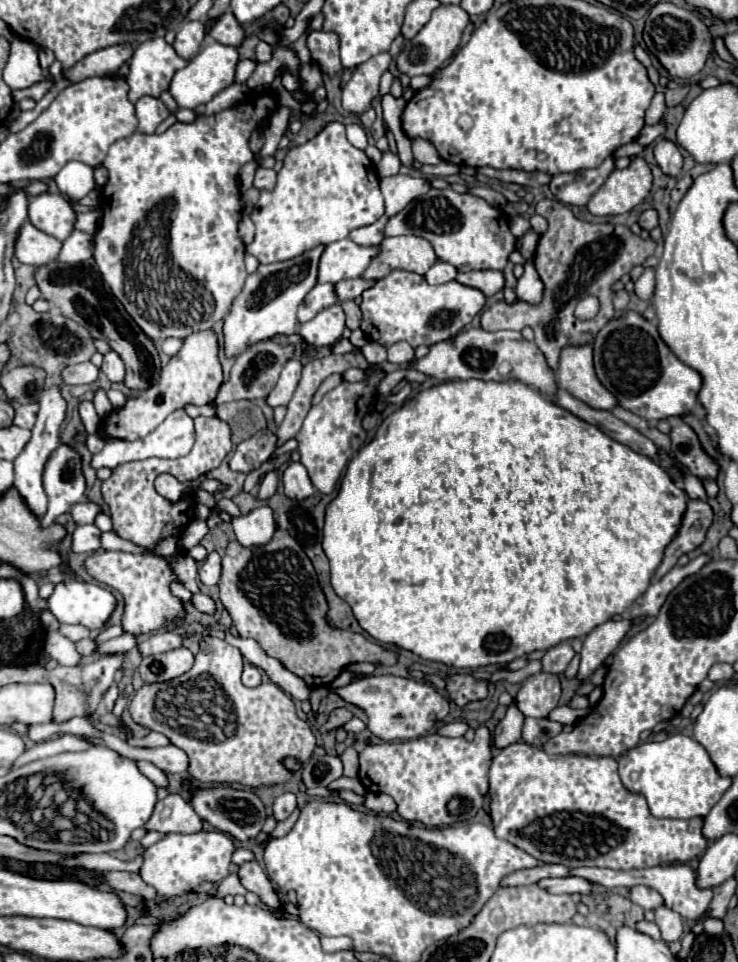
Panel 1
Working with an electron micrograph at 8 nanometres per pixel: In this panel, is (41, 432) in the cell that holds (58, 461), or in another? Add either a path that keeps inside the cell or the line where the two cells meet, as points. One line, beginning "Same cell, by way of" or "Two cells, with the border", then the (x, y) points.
Two cells, with the border (41, 518), (43, 518), (47, 511), (46, 492), (42, 487), (44, 465), (46, 465), (47, 458), (50, 457), (60, 443)

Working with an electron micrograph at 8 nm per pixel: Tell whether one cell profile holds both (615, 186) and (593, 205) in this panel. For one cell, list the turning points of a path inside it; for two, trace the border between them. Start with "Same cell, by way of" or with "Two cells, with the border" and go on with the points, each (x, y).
Same cell, by way of (607, 196)

